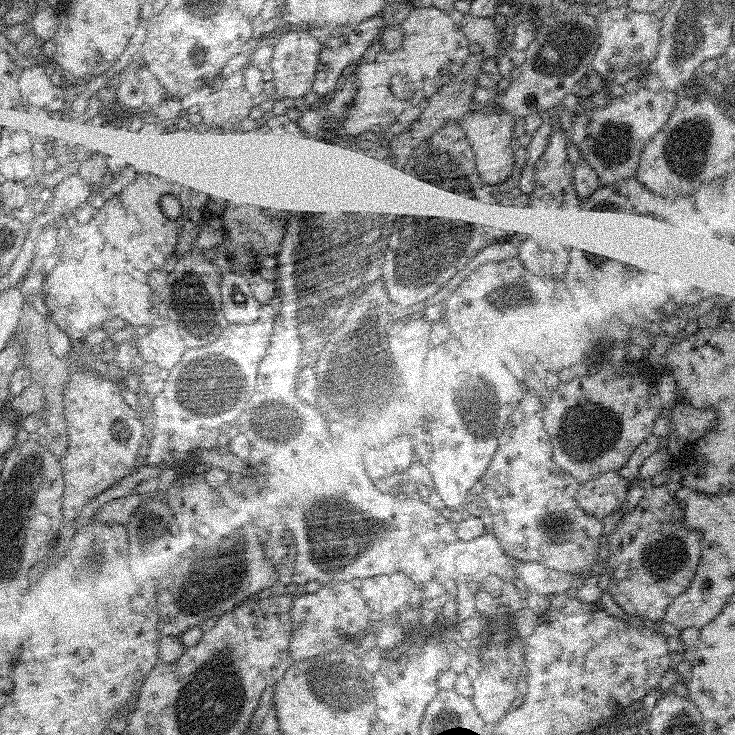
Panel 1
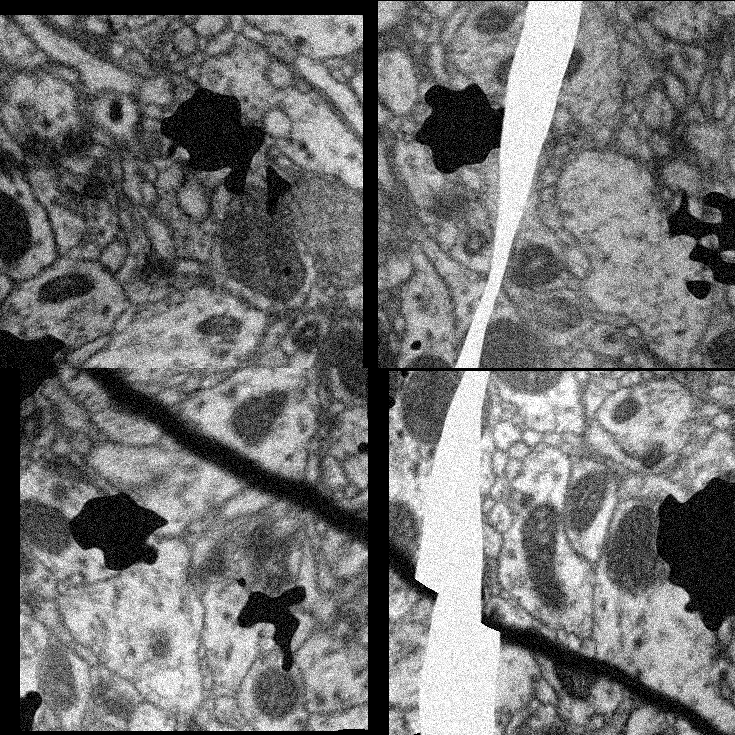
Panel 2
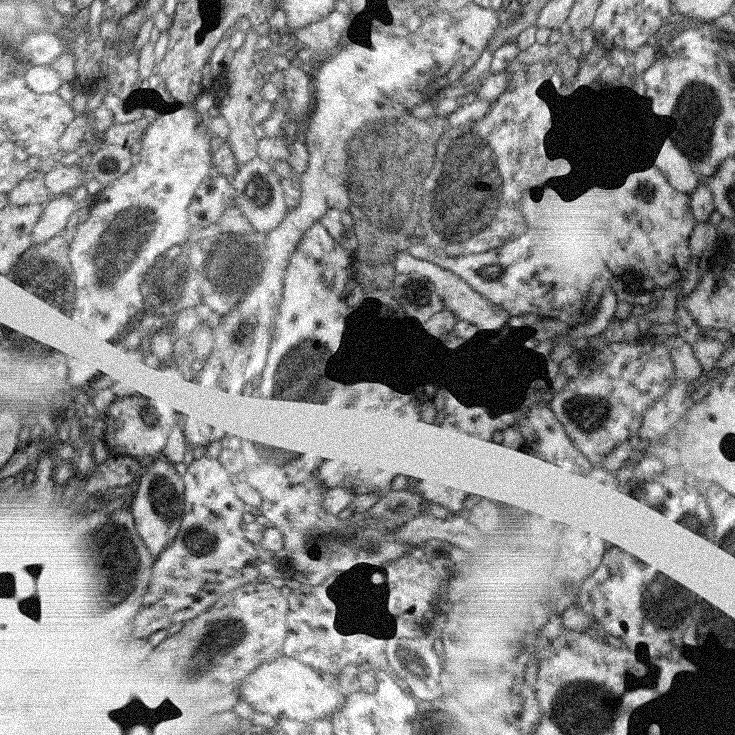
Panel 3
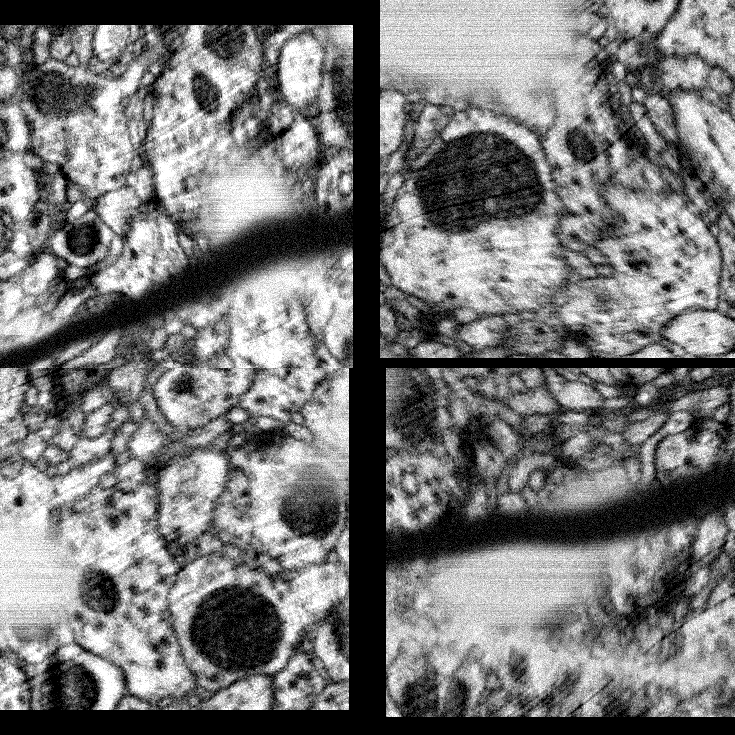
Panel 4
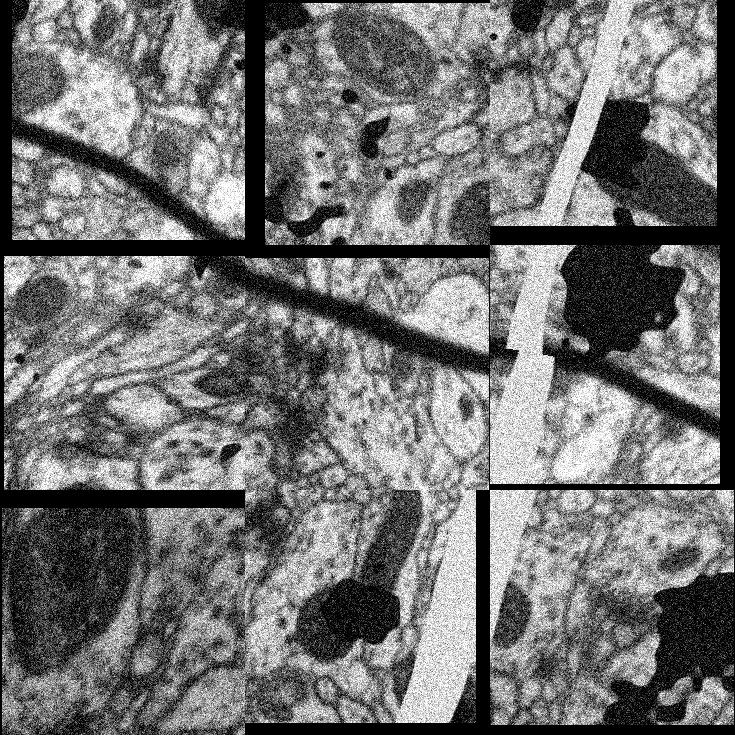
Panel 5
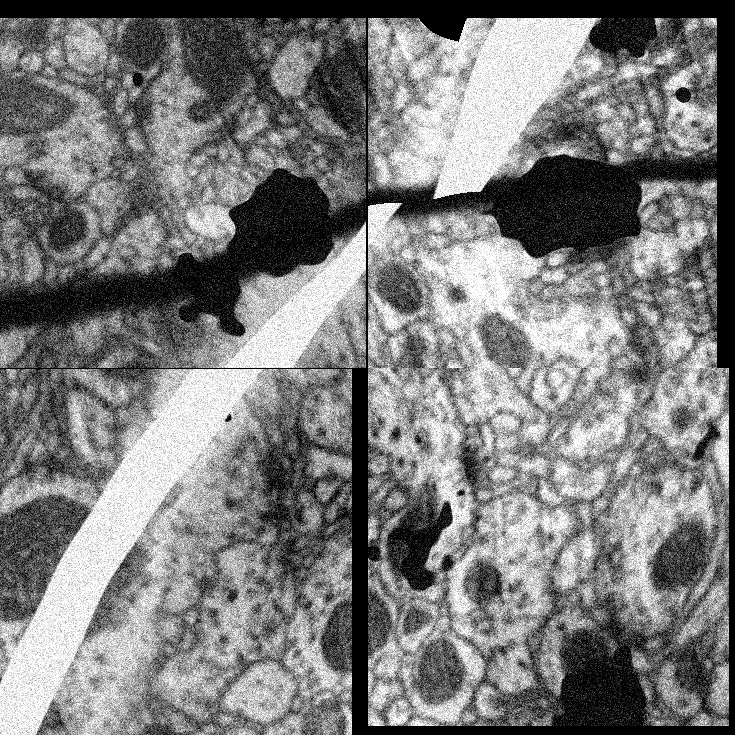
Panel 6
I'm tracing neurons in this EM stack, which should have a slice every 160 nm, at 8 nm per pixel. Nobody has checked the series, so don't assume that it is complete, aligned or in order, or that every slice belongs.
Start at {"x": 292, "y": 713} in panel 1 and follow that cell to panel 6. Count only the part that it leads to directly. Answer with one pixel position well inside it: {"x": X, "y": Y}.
{"x": 266, "y": 693}

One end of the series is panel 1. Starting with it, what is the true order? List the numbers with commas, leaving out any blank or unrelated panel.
1, 2, 3, 4, 6, 5

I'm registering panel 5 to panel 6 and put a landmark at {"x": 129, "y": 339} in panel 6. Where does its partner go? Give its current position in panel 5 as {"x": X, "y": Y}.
{"x": 196, "y": 360}

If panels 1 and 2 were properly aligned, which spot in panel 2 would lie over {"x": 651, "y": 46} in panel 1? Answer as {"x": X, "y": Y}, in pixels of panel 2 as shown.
{"x": 26, "y": 117}

